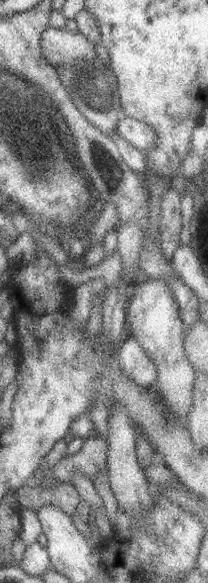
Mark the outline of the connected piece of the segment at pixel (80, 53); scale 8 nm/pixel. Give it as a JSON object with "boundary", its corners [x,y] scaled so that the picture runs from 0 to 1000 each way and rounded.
{"boundary":[[[231,45],[192,62],[192,93],[212,105],[255,113],[365,110],[375,105],[462,101],[452,75],[370,53]]]}

